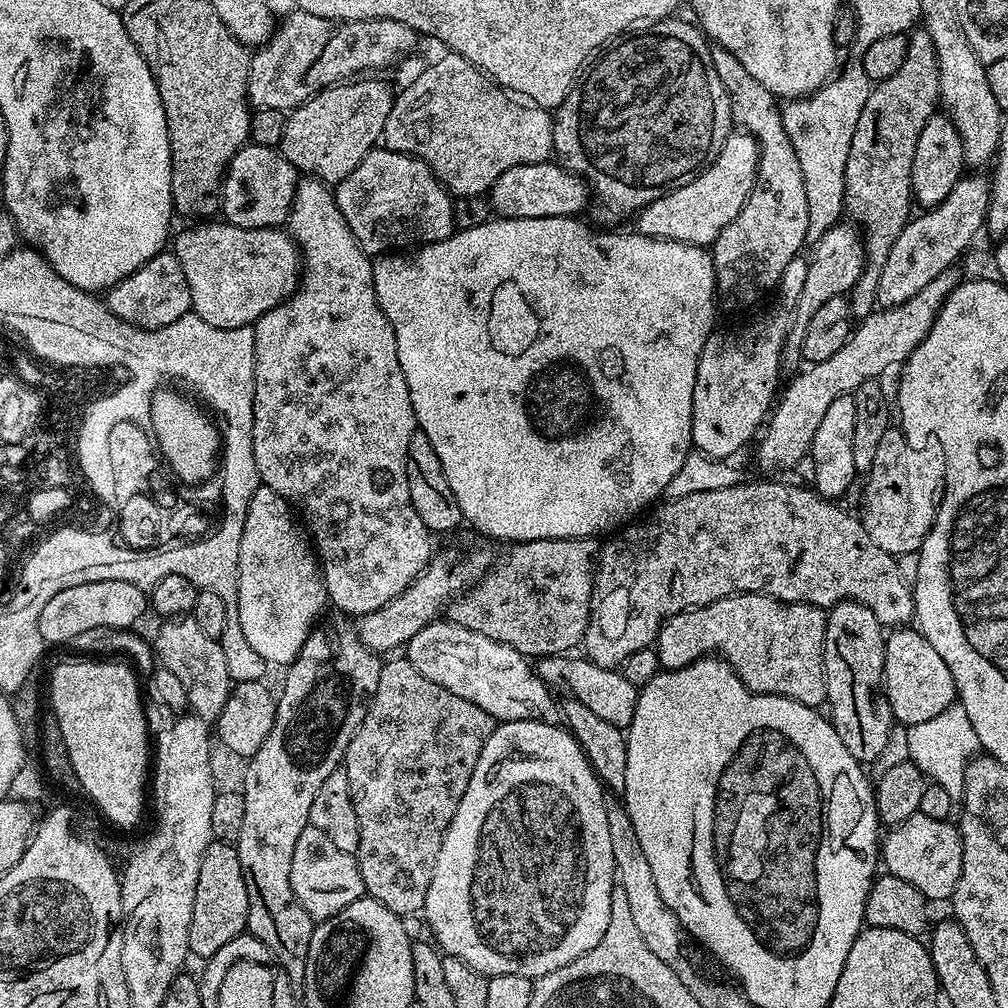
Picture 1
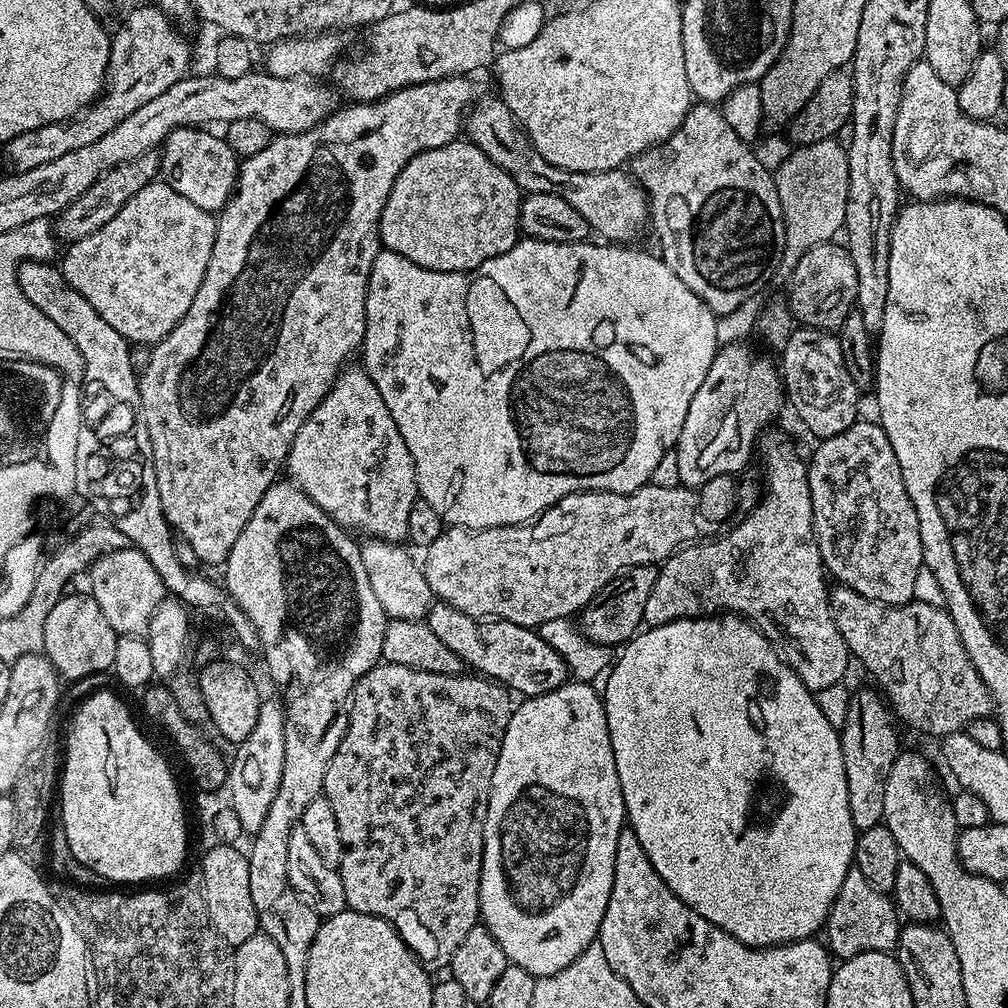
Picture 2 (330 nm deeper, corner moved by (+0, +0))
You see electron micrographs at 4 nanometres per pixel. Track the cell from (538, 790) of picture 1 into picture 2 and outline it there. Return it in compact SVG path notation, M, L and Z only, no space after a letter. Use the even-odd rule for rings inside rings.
M569 682L550 694L525 699L515 705L510 726L502 738L502 750L498 754L498 766L494 766L494 778L490 790L490 802L484 823L484 853L480 875L480 920L494 934L498 946L506 954L509 964L522 966L532 976L543 978L570 966L591 944L597 943L600 923L606 914L610 894L614 886L614 854L618 850L618 834L626 827L626 813L622 786L618 782L618 766L614 766L614 750L610 742L610 730L606 722L606 710L599 691L591 683Z

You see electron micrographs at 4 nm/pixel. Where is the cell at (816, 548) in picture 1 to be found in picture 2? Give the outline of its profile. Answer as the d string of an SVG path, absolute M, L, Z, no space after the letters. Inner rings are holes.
M843 586L833 587L831 591L829 591L828 605L832 607L832 617L838 626L838 630L842 634L842 638L846 642L849 653L851 653L855 659L857 656L857 658L864 663L865 670L877 680L875 683L882 689L887 703L891 706L895 715L899 717L901 721L904 719L910 727L917 728L918 731L925 732L928 736L943 738L949 736L950 734L954 734L955 732L965 731L968 725L975 722L975 720L981 720L982 718L993 715L994 705L992 703L990 690L982 682L982 678L978 674L978 670L974 666L974 662L970 662L970 654L966 654L966 646L962 646L962 638L958 634L958 626L954 626L952 615L943 607L934 604L924 604L917 599L913 599L910 604L883 604L877 600L862 598L862 594L858 594L854 590L850 590L849 588Z

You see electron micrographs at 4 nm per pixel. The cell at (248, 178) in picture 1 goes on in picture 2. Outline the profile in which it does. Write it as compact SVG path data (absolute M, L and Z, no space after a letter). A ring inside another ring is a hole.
M203 127L198 128L176 128L172 131L162 145L162 153L160 155L160 176L162 177L163 183L169 184L174 190L178 190L178 194L182 194L182 198L190 198L190 202L194 202L194 206L202 206L202 210L213 214L219 214L224 211L228 201L232 199L232 193L236 190L236 179L240 177L240 165L241 161L238 159L234 150L228 145L225 137L218 134L215 136L215 131L205 130Z

